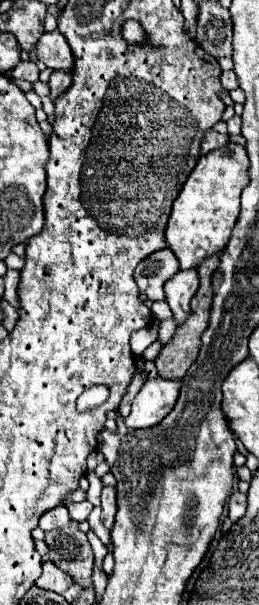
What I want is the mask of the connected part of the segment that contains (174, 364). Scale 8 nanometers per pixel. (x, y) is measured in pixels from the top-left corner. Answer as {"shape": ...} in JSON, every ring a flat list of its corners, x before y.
{"shape":[[213,254,209,260,205,260,205,264,201,264,197,268,197,274,199,274,199,290,197,294,193,296,191,300,191,308,193,308,193,314,185,320,185,324,181,324,181,328,177,328,173,340,169,344,165,344,155,360,155,366,159,370,159,376,161,378,169,378,169,380,181,380,189,366,197,360,199,356,199,348,201,348,201,334,207,330,209,326,209,312,211,312,211,304,213,304,213,286,211,286,211,278,215,274,215,270,219,268,219,254]]}

